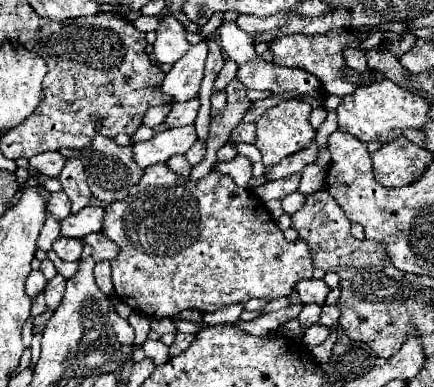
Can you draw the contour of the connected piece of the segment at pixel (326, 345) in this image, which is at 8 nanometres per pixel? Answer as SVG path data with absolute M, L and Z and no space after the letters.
M332 329L330 331L330 337L322 343L322 345L318 345L318 347L314 347L310 353L312 353L312 357L318 361L318 363L326 363L328 359L330 359L330 351L332 351L332 345L336 343L336 329Z

